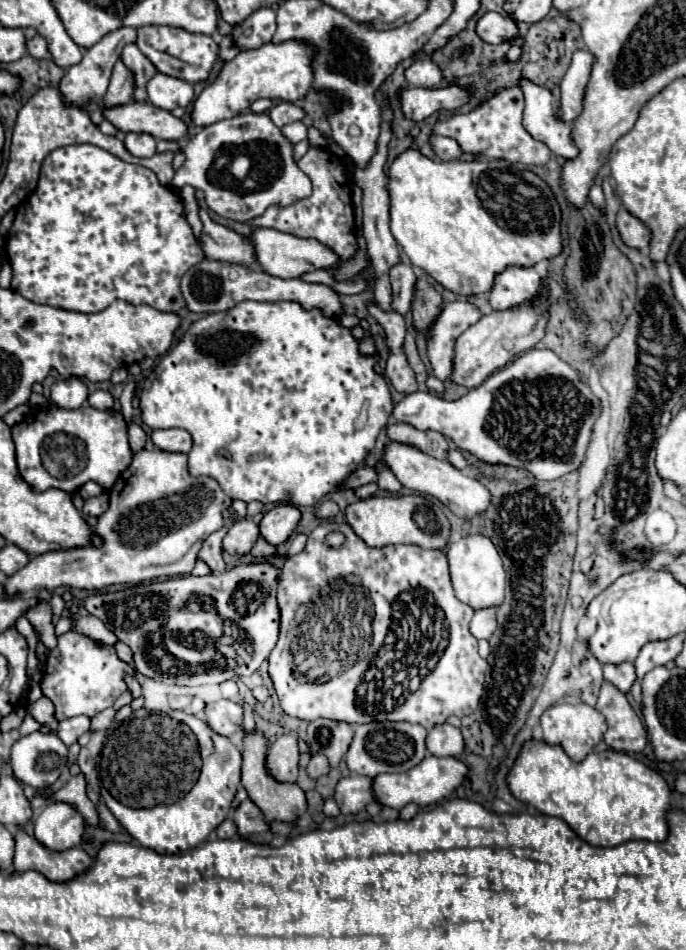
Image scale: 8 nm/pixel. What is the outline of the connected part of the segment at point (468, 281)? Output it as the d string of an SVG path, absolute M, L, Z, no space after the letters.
M406 150L404 154L400 154L392 166L390 166L390 176L388 176L388 192L390 192L390 228L394 238L398 240L398 244L402 246L404 254L408 256L410 264L422 268L426 274L430 274L438 284L442 284L446 290L452 290L454 294L460 296L478 296L484 294L488 290L492 290L492 282L494 276L500 274L500 270L506 270L508 266L534 266L540 260L550 260L558 254L562 254L562 234L560 234L560 220L562 220L562 212L560 206L550 190L550 186L536 176L530 170L510 170L508 164L504 164L502 160L452 160L452 162L432 162L424 156L420 156L416 150Z

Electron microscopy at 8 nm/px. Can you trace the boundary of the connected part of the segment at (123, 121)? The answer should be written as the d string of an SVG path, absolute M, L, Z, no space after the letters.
M130 100L128 106L112 106L112 110L102 110L102 114L122 132L146 132L156 140L180 140L186 136L186 124L180 118L150 102Z

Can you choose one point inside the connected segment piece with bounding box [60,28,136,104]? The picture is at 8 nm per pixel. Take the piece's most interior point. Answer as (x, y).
(87, 81)

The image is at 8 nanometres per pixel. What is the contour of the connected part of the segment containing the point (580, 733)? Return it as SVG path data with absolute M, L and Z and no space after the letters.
M556 704L556 706L550 706L542 718L540 718L540 724L542 724L542 730L544 730L544 740L548 744L560 744L566 754L574 760L574 762L580 762L586 758L586 754L590 754L596 744L602 740L602 734L606 730L606 720L604 716L588 706L588 704Z

